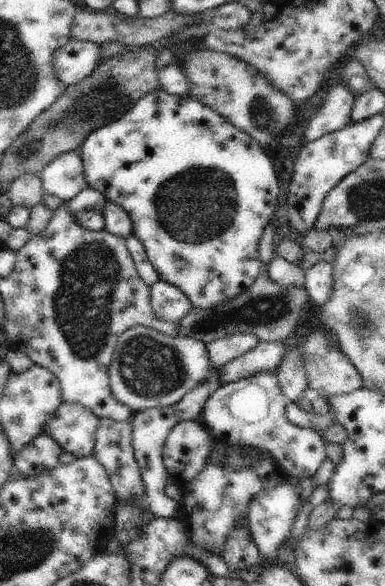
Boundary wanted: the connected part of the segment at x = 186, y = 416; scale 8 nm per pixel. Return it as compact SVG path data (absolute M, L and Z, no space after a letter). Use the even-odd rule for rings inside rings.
M208 382L199 384L190 392L183 396L183 399L172 406L164 408L149 408L136 413L136 417L129 422L133 428L132 446L135 452L135 459L139 466L143 483L145 484L145 500L147 509L156 518L174 517L178 512L180 502L170 499L164 493L164 489L168 484L168 471L163 463L162 451L165 440L170 431L185 420L200 420L202 411L205 410L206 401L215 393L214 385Z

